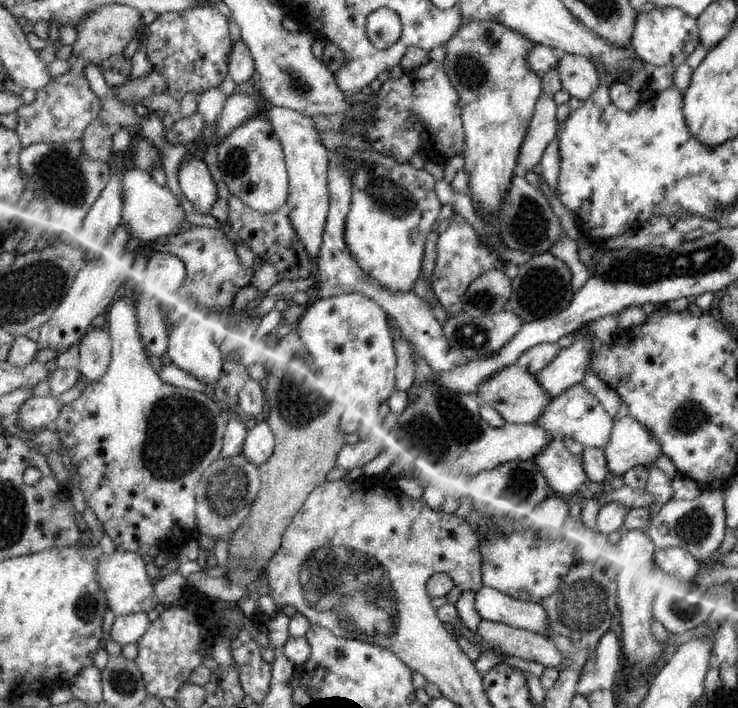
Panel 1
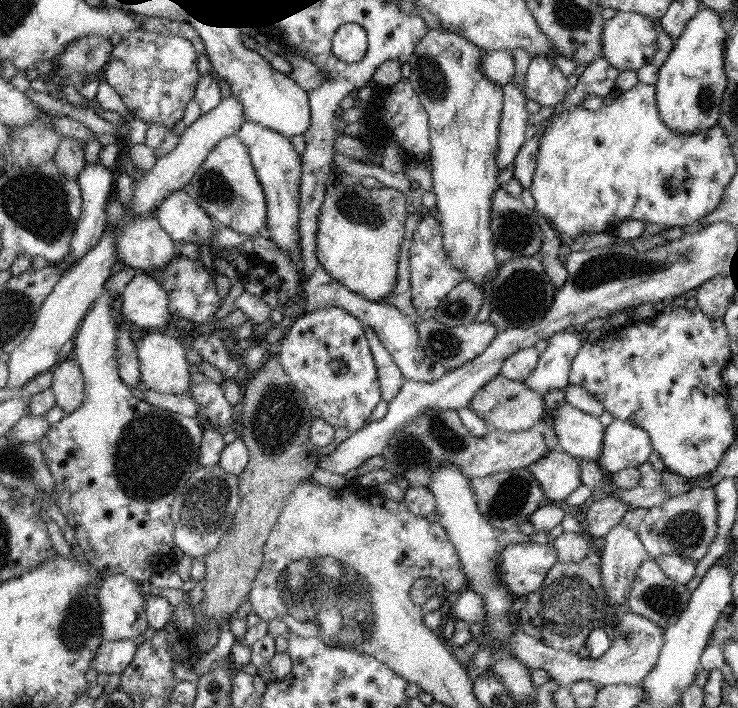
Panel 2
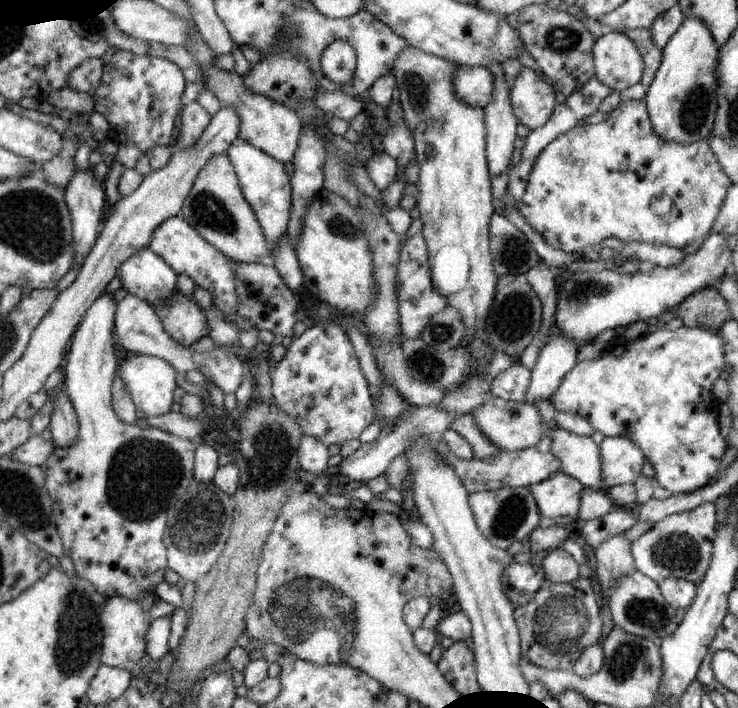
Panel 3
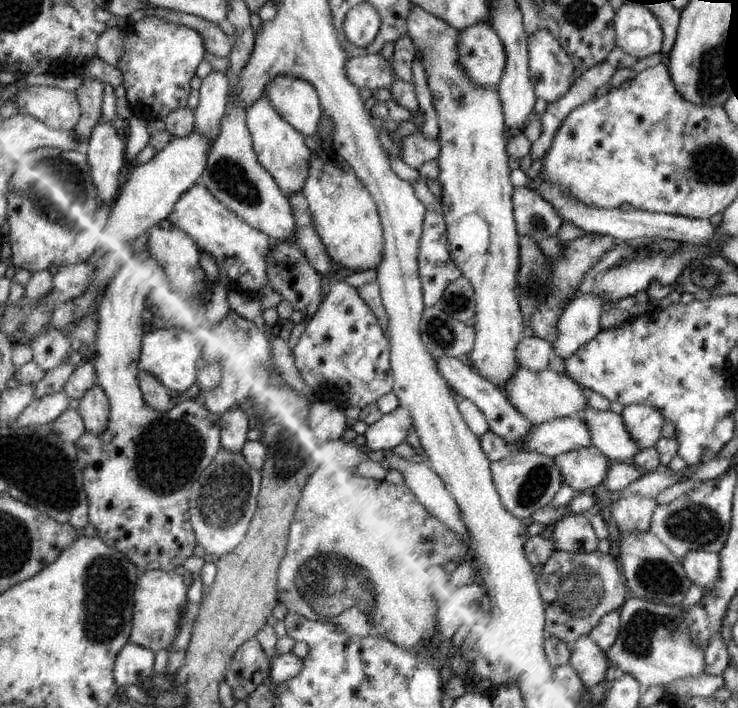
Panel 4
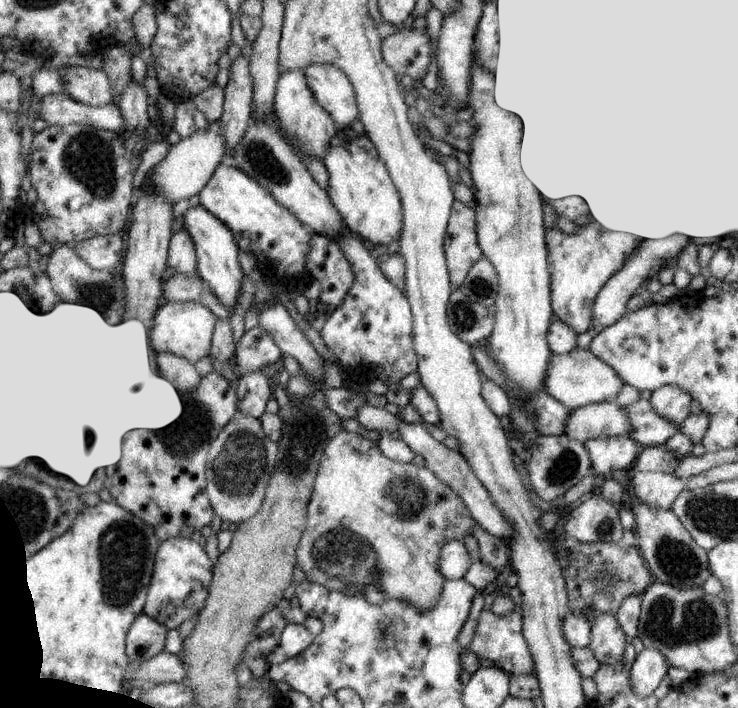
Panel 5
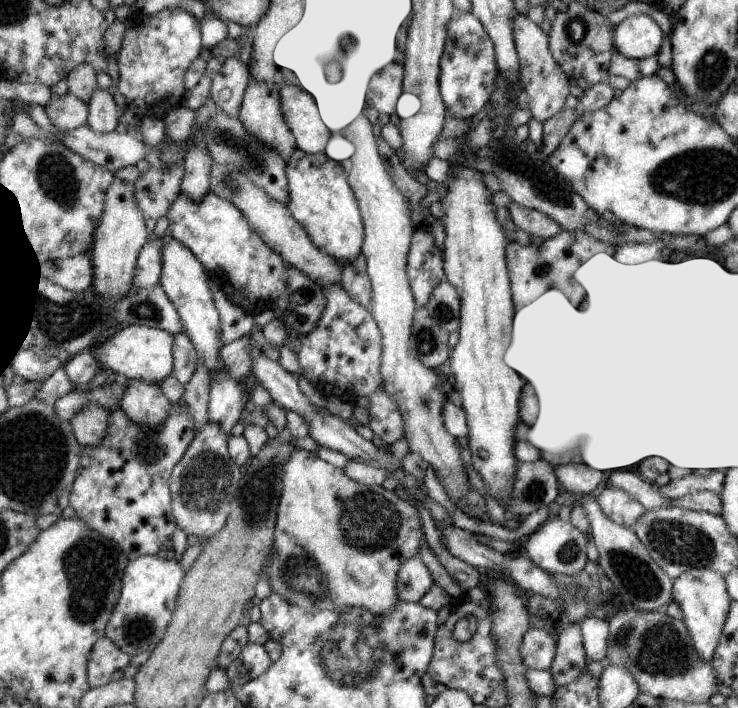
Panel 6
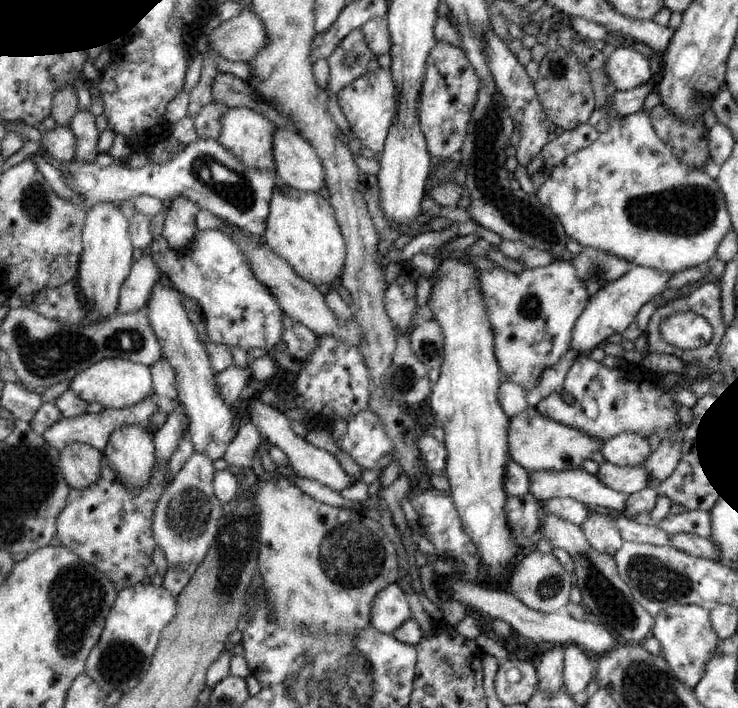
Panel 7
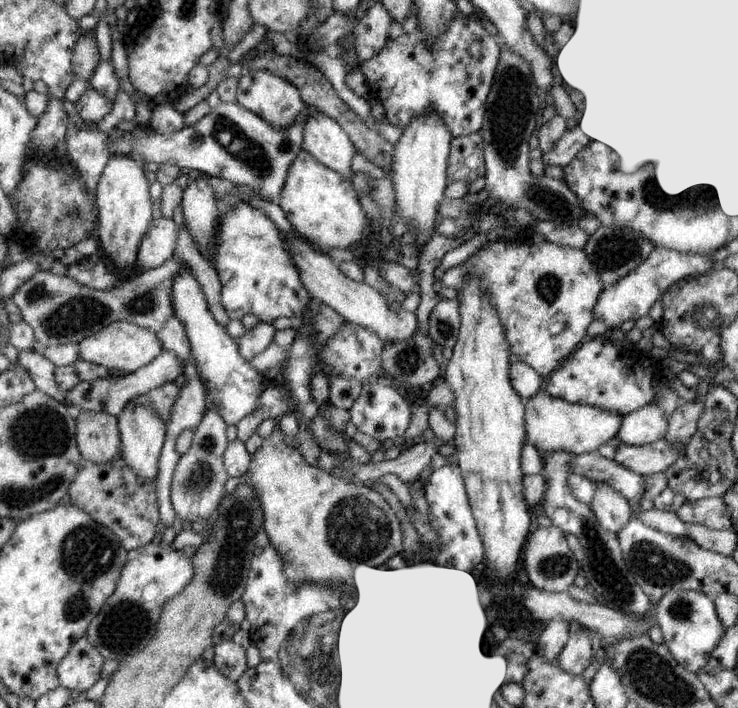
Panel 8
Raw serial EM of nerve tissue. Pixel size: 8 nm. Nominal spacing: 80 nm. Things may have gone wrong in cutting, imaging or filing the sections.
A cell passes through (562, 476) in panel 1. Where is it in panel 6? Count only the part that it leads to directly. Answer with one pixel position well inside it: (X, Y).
(586, 479)

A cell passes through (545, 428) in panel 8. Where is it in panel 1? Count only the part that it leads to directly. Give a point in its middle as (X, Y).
(515, 394)

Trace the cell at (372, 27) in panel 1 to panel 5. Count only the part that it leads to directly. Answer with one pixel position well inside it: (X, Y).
(397, 0)

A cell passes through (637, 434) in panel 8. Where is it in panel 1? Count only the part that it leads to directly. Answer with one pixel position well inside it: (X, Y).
(632, 445)

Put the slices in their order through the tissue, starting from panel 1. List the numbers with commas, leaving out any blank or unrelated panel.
1, 2, 3, 4, 5, 6, 7, 8

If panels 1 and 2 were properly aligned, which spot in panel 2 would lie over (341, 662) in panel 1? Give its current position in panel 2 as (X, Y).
(329, 675)

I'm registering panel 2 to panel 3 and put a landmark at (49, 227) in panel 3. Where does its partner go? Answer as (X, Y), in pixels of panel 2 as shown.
(60, 201)

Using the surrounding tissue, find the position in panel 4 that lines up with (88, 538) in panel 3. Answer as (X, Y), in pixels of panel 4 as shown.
(114, 515)

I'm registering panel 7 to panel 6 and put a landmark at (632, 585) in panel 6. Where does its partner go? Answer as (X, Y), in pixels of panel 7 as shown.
(614, 621)

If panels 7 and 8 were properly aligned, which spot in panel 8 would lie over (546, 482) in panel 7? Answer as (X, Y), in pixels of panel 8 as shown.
(555, 464)

